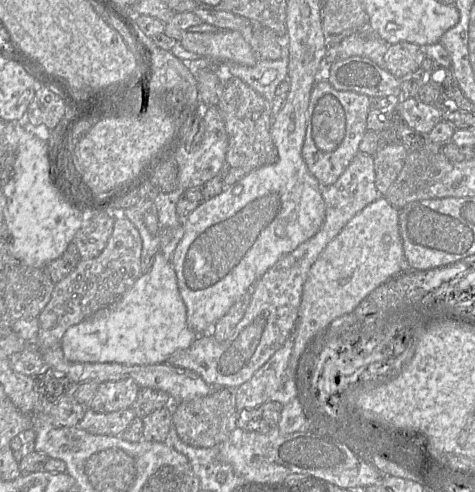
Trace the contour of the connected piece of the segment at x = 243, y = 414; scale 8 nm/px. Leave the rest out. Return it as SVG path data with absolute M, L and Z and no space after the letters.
M270 399L256 408L243 409L238 412L237 426L250 432L269 432L277 428L282 409L283 404L277 399Z

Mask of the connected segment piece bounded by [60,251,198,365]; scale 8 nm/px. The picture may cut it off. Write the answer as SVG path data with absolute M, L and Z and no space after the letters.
M159 251L150 270L143 272L122 296L68 328L60 347L65 358L71 362L149 365L165 362L175 351L188 348L197 337L197 333L187 323L187 310L178 289L172 263L165 257L163 251Z

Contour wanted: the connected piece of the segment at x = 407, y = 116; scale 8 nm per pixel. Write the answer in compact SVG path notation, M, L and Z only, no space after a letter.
M416 98L396 99L395 111L408 127L423 135L430 133L443 120L440 110L434 104L424 103Z

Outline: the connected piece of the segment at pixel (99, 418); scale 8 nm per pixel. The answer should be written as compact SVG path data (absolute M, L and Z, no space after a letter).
M130 408L110 413L99 413L86 409L78 427L96 435L119 436L136 418Z

